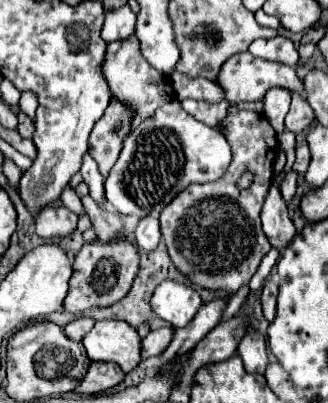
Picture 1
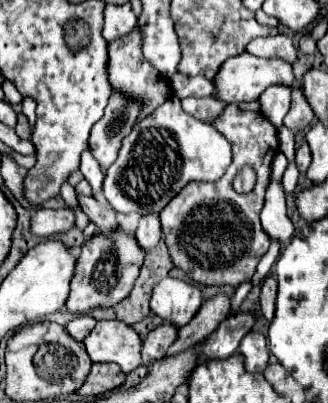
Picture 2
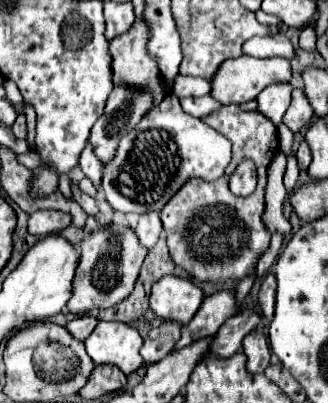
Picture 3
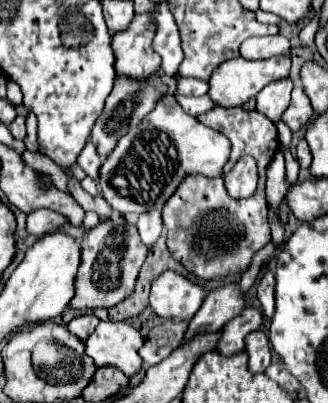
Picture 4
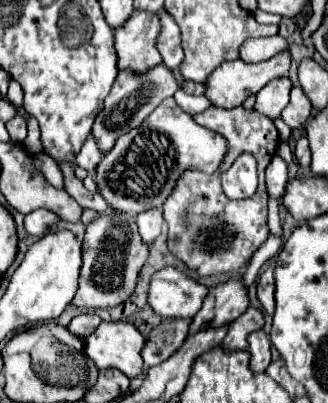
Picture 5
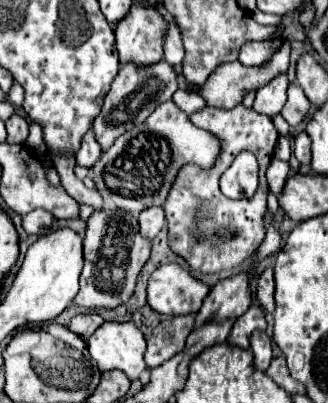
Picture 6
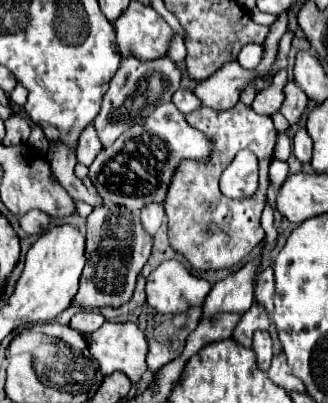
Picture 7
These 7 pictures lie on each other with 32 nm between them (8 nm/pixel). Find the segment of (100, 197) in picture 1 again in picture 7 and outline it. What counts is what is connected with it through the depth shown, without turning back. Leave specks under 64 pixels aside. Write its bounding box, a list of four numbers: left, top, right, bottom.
[76,124,102,166]

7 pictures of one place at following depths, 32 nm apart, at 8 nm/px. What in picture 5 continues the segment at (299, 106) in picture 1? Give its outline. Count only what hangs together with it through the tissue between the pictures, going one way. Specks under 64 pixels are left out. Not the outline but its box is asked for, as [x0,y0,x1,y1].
[282,86,312,130]

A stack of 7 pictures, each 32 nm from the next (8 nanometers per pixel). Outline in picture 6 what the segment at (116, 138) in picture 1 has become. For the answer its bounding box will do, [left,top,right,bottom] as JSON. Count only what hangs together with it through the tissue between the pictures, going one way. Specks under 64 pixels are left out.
[92,60,178,150]

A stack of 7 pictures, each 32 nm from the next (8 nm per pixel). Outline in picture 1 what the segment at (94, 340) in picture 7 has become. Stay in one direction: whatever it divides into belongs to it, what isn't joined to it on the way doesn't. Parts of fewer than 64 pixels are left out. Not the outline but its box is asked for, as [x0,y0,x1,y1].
[82,320,140,372]

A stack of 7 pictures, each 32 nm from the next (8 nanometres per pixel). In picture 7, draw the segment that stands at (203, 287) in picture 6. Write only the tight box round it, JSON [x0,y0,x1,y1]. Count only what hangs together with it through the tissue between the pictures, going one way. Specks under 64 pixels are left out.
[146,260,210,314]

